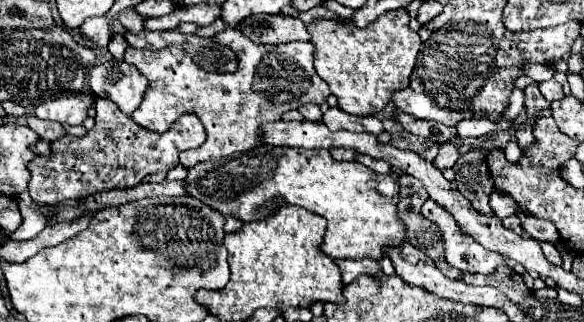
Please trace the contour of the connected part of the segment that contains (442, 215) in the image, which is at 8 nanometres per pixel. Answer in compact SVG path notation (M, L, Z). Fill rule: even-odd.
M431 198L423 204L423 216L441 228L445 238L445 260L451 266L467 272L491 274L499 264L503 264L499 254L487 252L487 248L463 234L455 224L455 218L445 208L439 208Z

